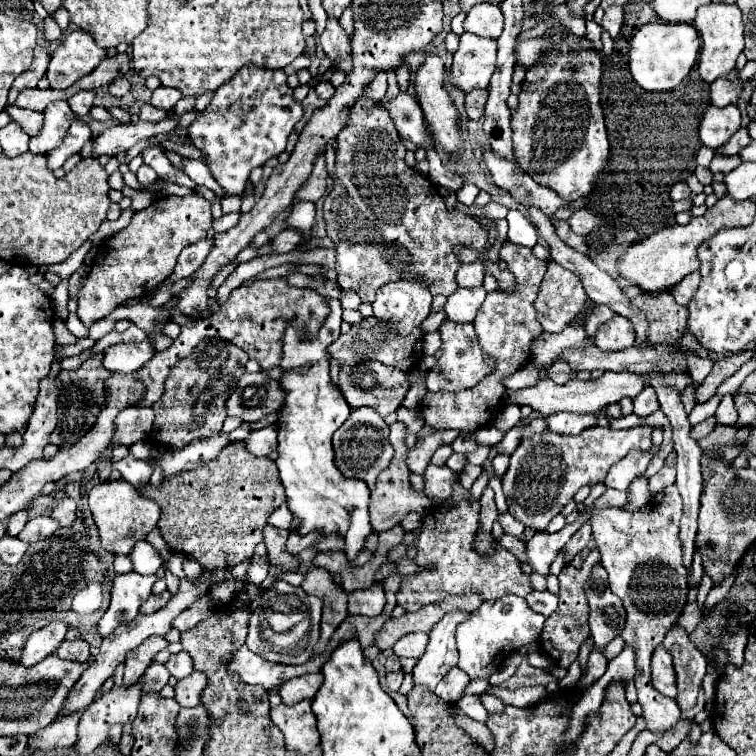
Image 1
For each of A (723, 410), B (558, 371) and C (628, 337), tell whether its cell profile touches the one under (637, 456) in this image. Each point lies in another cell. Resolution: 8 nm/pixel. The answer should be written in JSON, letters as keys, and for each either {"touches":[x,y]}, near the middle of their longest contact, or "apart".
{"A":"apart","B":"apart","C":"apart"}

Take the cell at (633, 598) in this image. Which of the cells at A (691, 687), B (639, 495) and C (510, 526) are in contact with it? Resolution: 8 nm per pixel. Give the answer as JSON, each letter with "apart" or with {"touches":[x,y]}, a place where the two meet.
{"A":{"touches":[667,630]},"B":{"touches":[639,509]},"C":"apart"}

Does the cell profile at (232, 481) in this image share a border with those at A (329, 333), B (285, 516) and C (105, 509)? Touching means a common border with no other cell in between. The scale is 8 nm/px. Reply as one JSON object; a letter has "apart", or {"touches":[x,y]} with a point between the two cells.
{"A":{"touches":[280,481]},"B":{"touches":[273,511]},"C":{"touches":[155,501]}}

